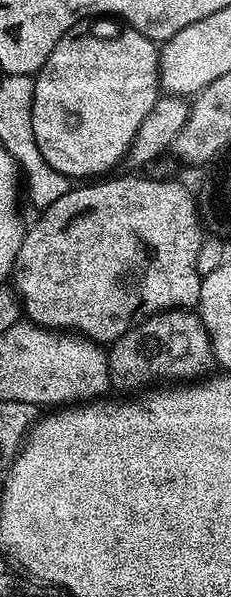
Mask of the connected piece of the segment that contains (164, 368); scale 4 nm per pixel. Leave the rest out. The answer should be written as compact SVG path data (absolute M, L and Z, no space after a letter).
M171 309L148 315L109 344L108 352L110 381L115 388L118 386L146 389L153 384L150 383L153 379L188 381L209 372L215 366L210 338L204 329L202 318L194 309Z

